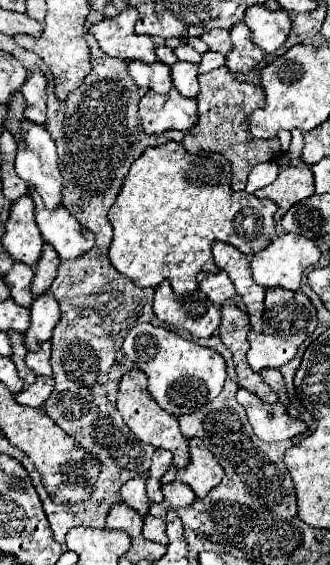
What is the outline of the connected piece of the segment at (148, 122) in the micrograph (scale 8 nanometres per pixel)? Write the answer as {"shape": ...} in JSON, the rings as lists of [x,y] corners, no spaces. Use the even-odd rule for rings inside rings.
{"shape":[[[176,89],[166,95],[148,91],[140,99],[140,119],[144,131],[150,135],[160,135],[170,129],[190,131],[198,121],[196,99],[186,99]]]}

